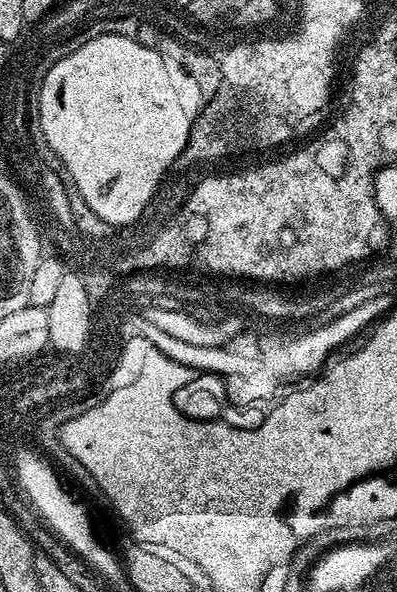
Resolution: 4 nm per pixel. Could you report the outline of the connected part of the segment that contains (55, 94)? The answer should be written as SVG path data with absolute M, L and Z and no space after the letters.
M104 31L96 37L90 39L84 46L79 47L73 54L60 57L52 62L50 71L44 77L44 82L40 85L40 129L42 135L51 140L52 144L60 147L60 152L69 164L73 172L76 173L82 187L88 189L88 196L94 199L95 207L100 212L100 216L106 216L114 220L137 219L137 211L143 209L142 203L147 200L150 187L160 185L160 172L165 164L174 166L178 158L183 154L186 143L190 139L190 127L188 117L184 117L184 109L180 109L180 101L176 101L176 89L168 85L168 73L164 69L169 62L166 57L159 53L159 48L146 47L134 39L126 39L118 35L115 31Z

